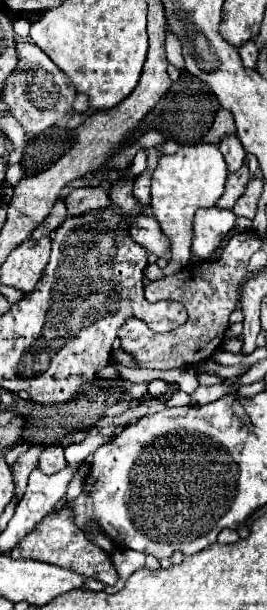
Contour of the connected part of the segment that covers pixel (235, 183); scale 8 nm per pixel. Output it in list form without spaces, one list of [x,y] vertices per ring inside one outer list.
[[[245,162],[237,172],[233,172],[233,174],[227,176],[225,192],[223,192],[223,196],[217,200],[217,206],[219,206],[219,208],[233,208],[235,202],[237,202],[237,198],[245,192],[245,186],[247,186],[249,178],[251,178],[251,176],[249,176],[249,166],[247,166],[247,162]]]

